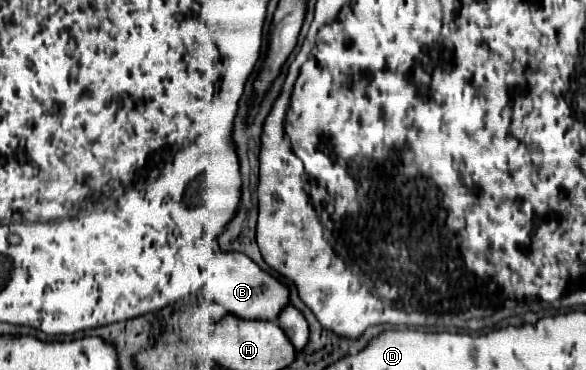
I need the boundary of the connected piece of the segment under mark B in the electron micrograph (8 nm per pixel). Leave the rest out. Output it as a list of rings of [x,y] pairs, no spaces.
[[[238,252],[214,254],[210,260],[210,278],[206,282],[206,296],[224,306],[226,314],[236,314],[248,320],[270,320],[276,322],[284,304],[290,304],[290,288],[272,274],[260,270],[248,256]]]

